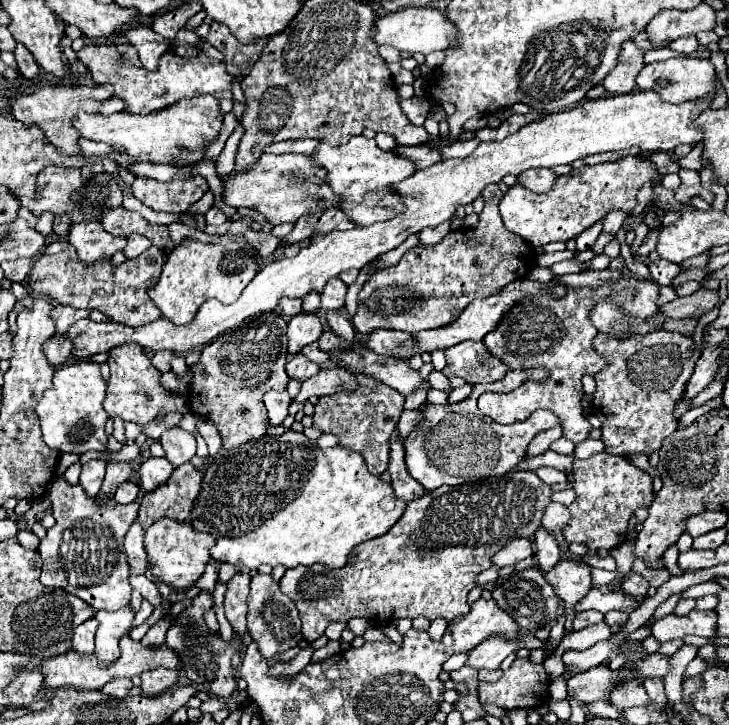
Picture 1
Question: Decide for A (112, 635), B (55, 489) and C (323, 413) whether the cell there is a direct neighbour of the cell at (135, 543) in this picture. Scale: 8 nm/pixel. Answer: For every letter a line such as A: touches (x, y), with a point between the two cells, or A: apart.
A: apart
B: touches (124, 548)
C: apart

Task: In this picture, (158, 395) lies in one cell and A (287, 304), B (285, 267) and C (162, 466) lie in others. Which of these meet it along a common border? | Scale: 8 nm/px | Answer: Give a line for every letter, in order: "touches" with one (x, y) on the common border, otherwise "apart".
A: apart
B: touches (135, 344)
C: apart

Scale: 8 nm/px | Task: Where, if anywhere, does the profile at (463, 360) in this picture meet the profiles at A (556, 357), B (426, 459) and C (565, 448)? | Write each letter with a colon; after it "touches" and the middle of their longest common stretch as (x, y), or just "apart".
A: touches (495, 356)
B: touches (492, 382)
C: apart

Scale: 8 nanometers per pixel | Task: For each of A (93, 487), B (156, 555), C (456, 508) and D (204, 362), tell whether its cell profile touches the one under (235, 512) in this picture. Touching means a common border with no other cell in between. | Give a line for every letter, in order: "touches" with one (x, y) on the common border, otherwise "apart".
A: apart
B: touches (204, 533)
C: touches (351, 551)
D: touches (244, 442)

